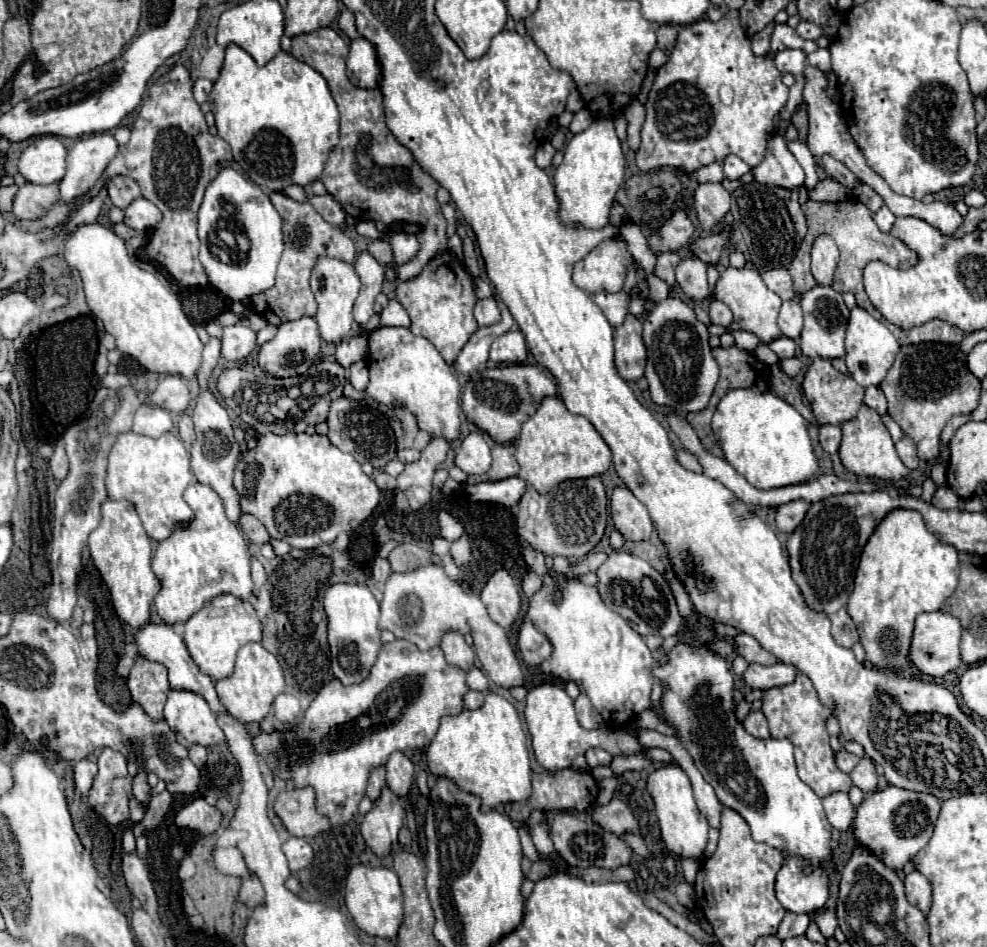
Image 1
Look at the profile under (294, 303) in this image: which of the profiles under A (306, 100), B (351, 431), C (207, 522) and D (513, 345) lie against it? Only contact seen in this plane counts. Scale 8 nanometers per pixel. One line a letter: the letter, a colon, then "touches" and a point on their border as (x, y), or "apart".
A: touches (275, 191)
B: apart
C: apart
D: apart

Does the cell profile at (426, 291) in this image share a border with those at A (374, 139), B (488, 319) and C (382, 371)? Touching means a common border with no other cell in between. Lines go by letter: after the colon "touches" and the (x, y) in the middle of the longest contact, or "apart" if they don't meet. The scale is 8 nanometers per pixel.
A: touches (422, 267)
B: touches (473, 314)
C: touches (433, 346)

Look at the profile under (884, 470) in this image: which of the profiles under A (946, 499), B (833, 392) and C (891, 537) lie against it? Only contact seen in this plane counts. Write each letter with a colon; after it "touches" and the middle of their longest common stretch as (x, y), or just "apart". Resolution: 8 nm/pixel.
A: apart
B: touches (853, 418)
C: apart

